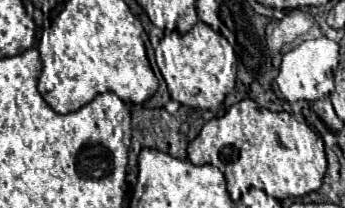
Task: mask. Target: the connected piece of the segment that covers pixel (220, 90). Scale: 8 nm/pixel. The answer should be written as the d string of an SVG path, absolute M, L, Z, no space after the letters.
M198 21L188 33L170 33L160 41L155 49L157 66L166 79L168 91L174 101L186 107L200 107L218 111L224 97L236 85L236 53L230 43L210 29L206 23Z

